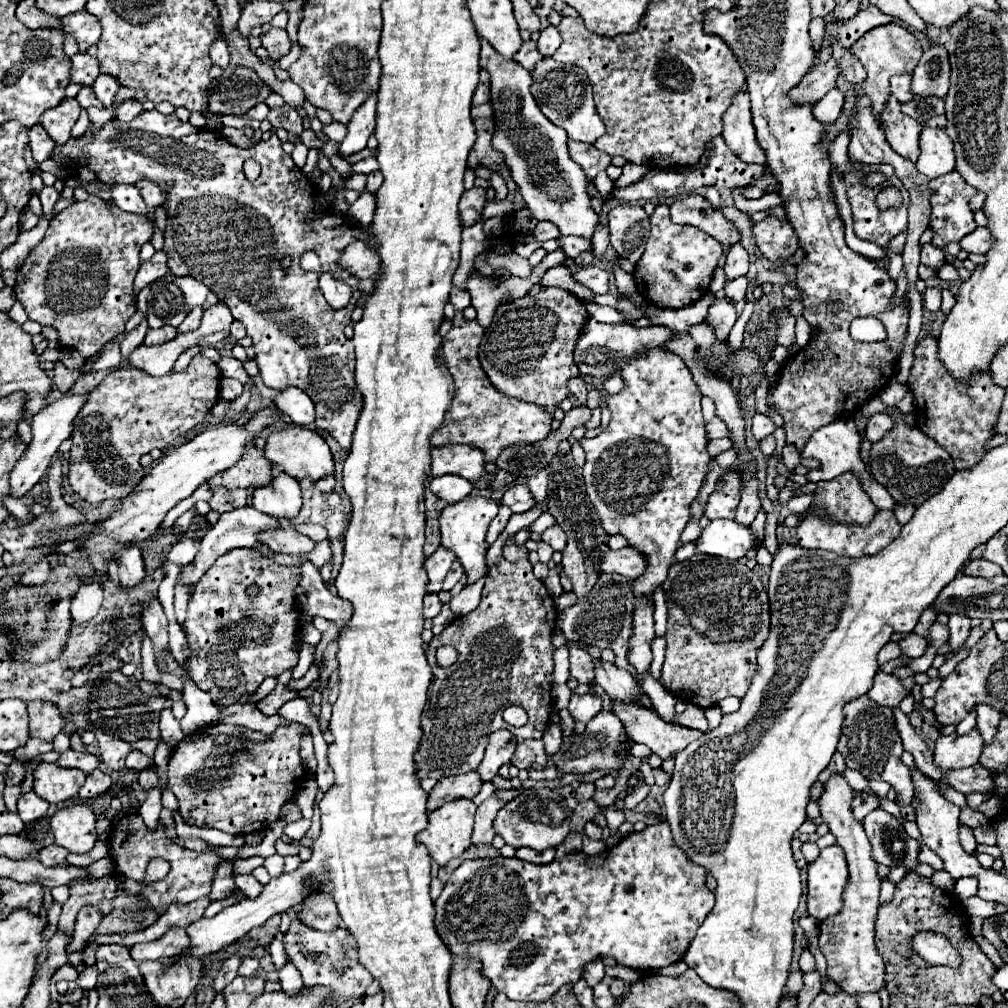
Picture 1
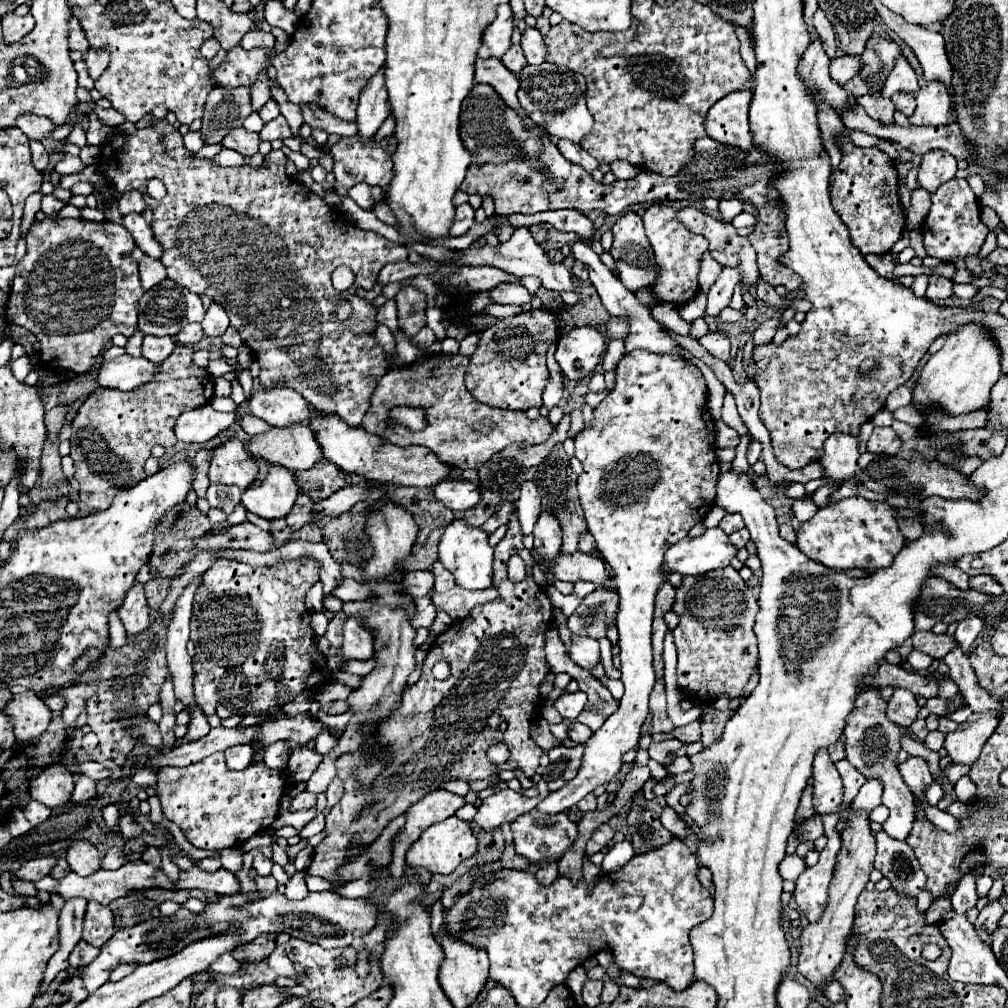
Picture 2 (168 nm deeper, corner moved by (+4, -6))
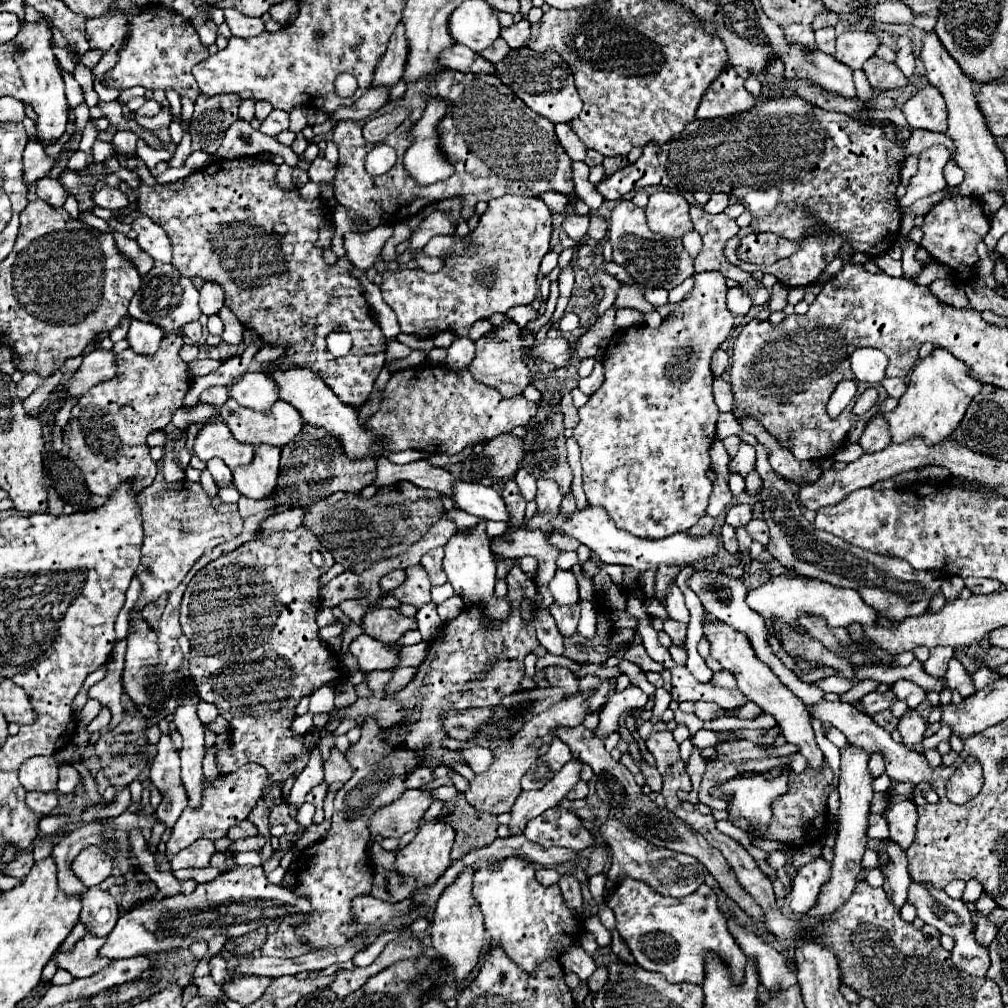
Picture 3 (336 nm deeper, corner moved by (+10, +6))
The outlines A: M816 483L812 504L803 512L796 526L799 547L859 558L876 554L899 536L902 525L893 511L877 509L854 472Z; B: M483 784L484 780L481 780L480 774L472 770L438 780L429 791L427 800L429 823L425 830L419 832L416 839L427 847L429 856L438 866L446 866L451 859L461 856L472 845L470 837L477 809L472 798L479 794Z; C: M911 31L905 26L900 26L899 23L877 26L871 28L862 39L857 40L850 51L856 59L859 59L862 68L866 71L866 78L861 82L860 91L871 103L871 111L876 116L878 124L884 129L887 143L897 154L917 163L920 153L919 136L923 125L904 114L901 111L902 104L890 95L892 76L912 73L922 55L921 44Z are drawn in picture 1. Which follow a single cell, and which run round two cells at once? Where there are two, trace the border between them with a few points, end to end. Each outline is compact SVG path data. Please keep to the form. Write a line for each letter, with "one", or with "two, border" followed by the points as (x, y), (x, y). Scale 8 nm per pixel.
A: two, border (879, 509), (873, 519), (862, 524), (823, 520), (817, 510), (801, 518)
B: two, border (471, 799), (469, 797), (450, 799), (429, 811)
C: two, border (890, 95), (886, 99), (886, 105), (879, 117), (879, 123)

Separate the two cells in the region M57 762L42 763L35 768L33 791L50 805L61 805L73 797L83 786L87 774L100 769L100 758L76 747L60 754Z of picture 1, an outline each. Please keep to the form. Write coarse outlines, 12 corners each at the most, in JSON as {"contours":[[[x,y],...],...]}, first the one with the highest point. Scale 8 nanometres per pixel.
{"contours":[[[76,747],[60,754],[58,766],[85,774],[100,769],[100,758]],[[42,763],[32,790],[50,805],[78,796],[87,774]]]}

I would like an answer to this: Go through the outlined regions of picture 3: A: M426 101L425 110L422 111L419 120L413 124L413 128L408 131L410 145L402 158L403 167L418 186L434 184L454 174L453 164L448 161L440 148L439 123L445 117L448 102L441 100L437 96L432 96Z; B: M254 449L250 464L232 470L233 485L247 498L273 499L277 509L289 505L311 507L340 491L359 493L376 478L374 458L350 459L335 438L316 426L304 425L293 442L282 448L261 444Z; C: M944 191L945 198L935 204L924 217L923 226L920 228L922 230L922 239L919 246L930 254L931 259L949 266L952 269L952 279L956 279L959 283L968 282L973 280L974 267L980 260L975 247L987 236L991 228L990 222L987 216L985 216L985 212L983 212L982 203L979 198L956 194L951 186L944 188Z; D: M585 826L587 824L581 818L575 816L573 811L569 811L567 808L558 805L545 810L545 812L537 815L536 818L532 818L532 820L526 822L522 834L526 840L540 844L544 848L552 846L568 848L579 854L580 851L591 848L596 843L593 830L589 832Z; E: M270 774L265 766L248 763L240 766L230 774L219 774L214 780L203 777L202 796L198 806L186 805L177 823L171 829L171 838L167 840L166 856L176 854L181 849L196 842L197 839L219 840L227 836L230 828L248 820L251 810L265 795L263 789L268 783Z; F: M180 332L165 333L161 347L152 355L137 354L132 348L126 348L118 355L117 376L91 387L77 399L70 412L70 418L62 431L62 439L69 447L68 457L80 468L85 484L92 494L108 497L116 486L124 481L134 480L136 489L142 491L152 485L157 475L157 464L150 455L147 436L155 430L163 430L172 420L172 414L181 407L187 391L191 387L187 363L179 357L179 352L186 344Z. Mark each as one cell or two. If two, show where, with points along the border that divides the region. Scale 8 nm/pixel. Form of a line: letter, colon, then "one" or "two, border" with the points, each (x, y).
A: one
B: two, border (282, 448), (279, 456), (279, 473), (276, 487), (270, 497)
C: one
D: one
E: one
F: one

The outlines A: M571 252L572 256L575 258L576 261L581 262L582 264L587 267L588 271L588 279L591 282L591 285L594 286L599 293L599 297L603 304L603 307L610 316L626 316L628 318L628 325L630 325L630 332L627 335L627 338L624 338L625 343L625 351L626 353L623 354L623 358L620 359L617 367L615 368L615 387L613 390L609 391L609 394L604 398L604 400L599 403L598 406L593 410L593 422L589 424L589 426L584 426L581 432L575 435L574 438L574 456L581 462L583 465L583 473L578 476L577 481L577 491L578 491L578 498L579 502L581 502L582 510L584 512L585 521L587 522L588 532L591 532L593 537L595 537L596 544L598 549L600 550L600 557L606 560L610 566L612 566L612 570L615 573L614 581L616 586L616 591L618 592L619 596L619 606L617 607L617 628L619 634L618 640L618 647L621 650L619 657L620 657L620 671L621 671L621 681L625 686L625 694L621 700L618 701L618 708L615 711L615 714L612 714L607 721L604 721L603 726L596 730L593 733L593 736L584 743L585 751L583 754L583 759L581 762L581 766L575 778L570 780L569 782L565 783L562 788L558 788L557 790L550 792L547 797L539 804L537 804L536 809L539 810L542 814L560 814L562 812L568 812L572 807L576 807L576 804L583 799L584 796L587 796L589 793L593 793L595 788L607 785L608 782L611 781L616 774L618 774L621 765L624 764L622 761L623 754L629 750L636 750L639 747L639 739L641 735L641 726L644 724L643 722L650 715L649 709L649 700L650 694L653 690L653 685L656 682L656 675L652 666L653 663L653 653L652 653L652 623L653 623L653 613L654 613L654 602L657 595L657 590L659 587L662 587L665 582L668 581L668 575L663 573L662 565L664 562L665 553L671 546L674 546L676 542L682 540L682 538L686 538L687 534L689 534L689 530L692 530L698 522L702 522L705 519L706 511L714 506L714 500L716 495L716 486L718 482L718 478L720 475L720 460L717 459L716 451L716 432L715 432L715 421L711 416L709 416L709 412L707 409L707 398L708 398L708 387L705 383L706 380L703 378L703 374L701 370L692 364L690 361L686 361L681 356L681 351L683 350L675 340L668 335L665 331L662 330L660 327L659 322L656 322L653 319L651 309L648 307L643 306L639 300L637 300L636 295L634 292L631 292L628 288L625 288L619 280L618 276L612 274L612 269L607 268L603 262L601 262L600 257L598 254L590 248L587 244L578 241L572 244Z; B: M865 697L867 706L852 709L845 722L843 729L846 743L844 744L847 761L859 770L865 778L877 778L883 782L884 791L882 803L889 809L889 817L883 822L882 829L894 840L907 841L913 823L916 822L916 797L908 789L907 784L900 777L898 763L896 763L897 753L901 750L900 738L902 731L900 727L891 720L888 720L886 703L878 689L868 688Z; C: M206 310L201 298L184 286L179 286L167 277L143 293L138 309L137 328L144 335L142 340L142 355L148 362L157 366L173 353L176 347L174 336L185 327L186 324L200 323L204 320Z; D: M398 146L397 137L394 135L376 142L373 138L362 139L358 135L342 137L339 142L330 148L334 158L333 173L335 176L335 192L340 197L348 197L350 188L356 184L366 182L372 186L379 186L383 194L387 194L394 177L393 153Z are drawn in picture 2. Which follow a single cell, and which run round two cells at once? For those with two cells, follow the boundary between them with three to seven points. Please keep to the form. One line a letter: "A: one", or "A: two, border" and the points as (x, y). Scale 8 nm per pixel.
A: two, border (626, 352), (635, 348), (644, 348), (661, 354), (668, 353), (680, 356)
B: one
C: two, border (144, 335), (171, 335), (173, 337)
D: one

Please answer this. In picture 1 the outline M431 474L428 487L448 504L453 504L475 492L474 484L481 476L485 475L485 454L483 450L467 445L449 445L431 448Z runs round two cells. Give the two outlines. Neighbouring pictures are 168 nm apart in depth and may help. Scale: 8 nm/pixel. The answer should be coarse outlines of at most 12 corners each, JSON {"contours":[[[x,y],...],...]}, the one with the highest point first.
{"contours":[[[467,445],[431,448],[431,474],[477,482],[483,450]],[[451,474],[434,476],[431,492],[453,504],[475,492],[472,482]]]}

